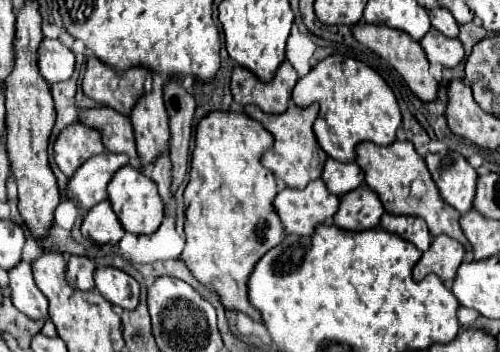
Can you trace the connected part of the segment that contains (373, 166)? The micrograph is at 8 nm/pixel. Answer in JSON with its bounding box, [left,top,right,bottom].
[357,141,471,255]

